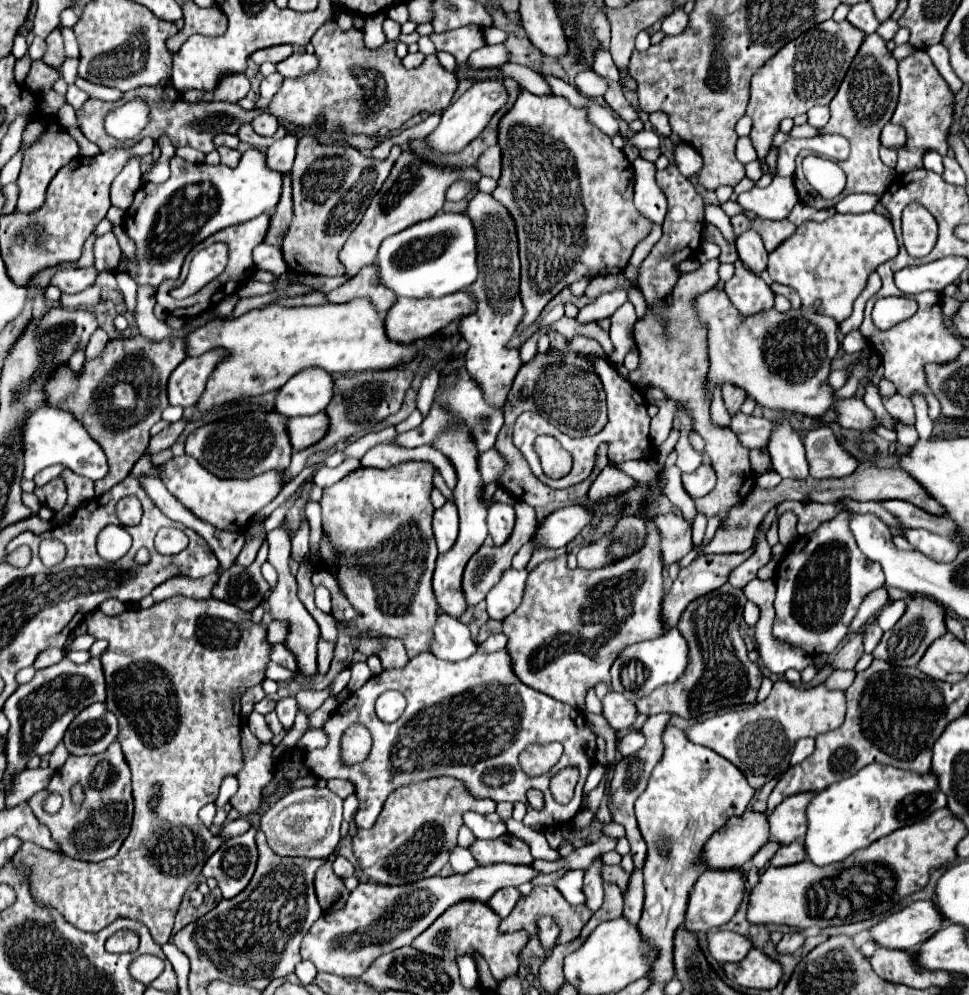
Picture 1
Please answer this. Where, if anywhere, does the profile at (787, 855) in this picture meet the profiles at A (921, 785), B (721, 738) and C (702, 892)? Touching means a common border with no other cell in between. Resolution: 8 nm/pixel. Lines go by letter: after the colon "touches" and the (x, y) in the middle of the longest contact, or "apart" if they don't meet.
A: touches (804, 850)
B: apart
C: apart

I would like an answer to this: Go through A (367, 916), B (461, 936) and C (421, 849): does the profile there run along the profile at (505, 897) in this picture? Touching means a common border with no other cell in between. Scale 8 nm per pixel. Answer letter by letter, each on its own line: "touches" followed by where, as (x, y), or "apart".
A: touches (499, 889)
B: touches (492, 911)
C: apart

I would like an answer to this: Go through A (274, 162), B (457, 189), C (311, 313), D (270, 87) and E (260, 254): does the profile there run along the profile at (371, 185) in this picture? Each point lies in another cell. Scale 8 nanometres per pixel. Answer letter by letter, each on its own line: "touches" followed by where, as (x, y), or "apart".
A: touches (295, 154)
B: apart
C: apart
D: apart
E: touches (284, 259)

